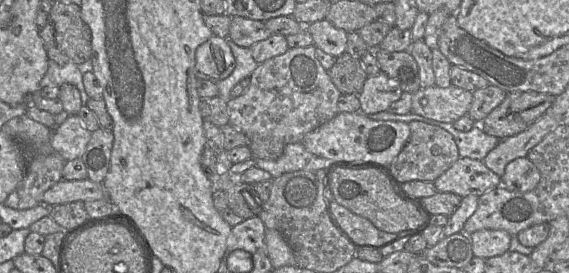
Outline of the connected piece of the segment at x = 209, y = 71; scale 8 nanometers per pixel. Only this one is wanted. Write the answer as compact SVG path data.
M211 36L195 52L195 76L199 80L217 83L227 78L235 68L235 58L227 40Z

